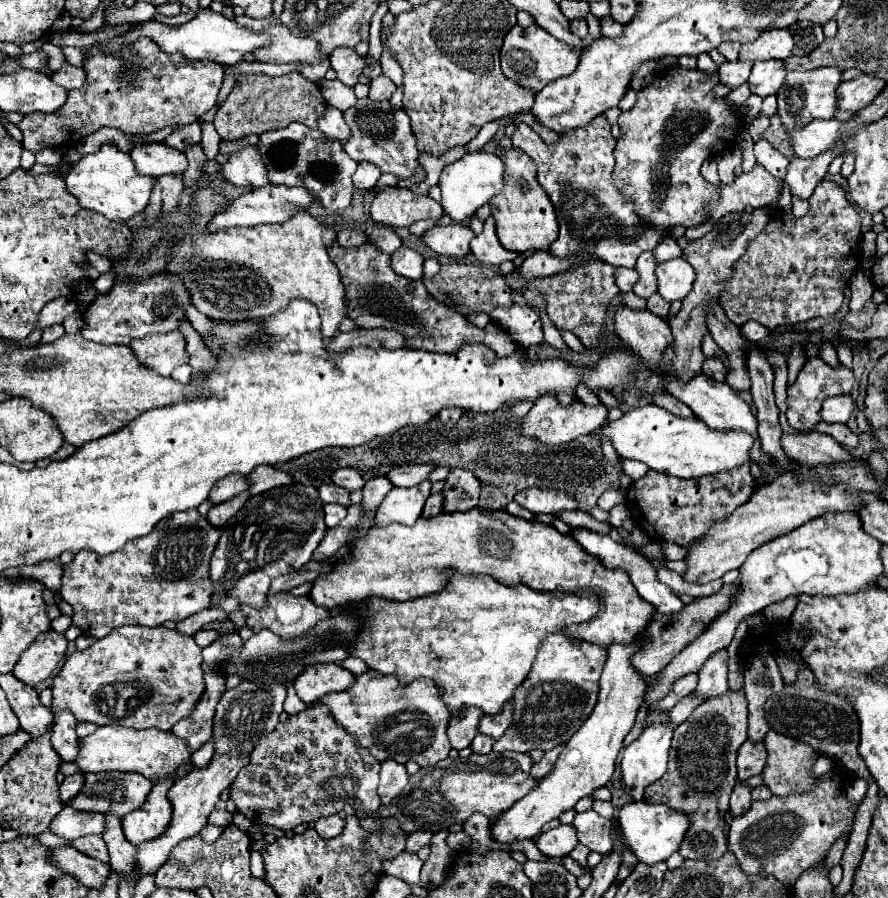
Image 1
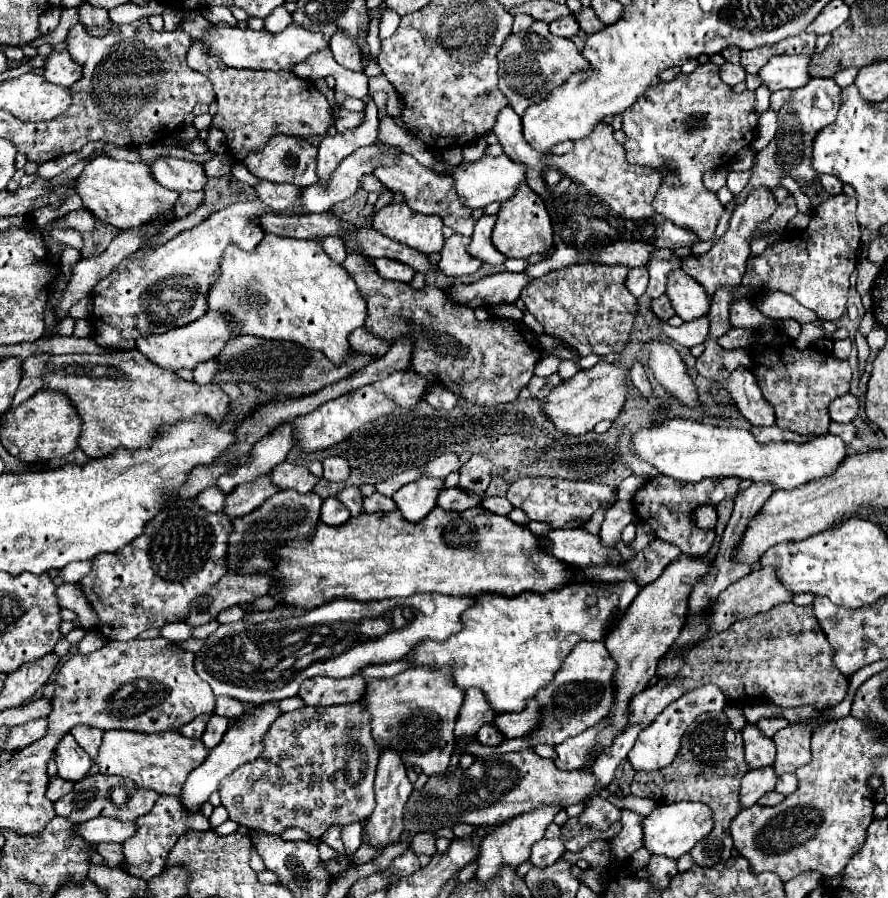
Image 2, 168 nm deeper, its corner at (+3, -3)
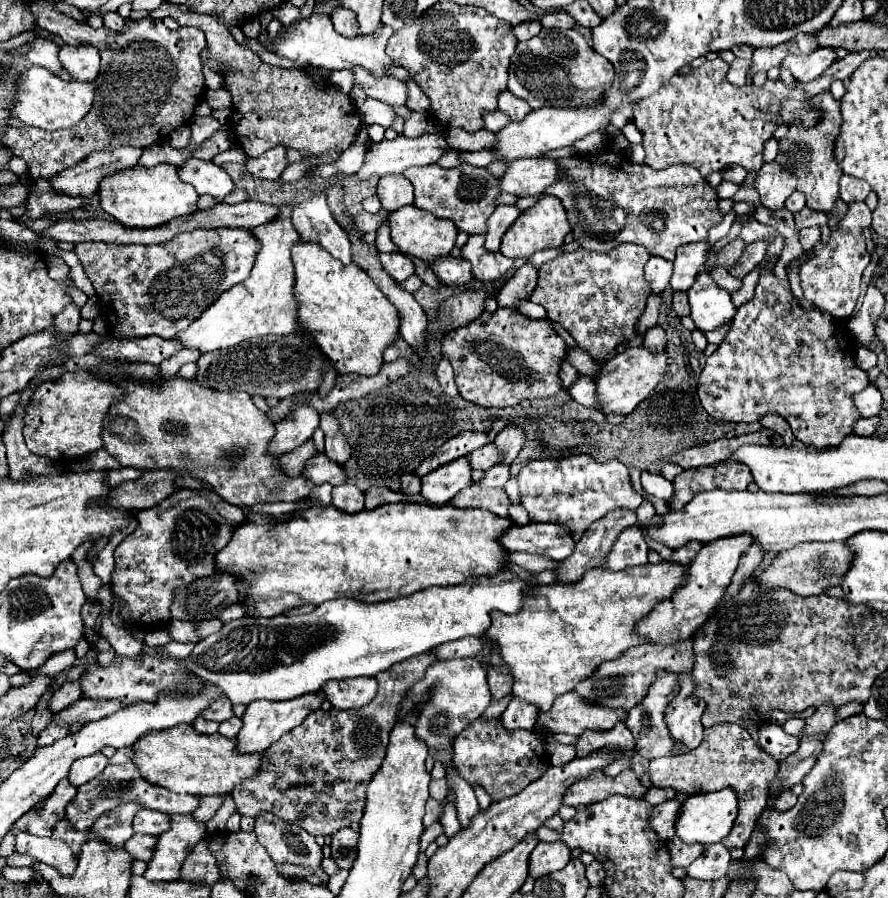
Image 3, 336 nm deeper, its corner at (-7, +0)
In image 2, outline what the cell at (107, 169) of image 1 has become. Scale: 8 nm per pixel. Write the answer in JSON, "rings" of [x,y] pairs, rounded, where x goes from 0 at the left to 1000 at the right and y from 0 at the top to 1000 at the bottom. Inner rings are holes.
{"rings":[[[107,174],[98,180],[93,194],[87,198],[87,216],[93,223],[93,229],[111,245],[134,254],[154,254],[168,249],[177,243],[193,241],[195,229],[202,220],[199,214],[184,209],[170,194],[168,183],[161,180],[134,180],[123,174]]]}

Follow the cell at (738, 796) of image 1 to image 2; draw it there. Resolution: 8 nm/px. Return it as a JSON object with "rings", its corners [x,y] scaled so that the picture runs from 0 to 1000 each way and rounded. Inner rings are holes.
{"rings":[[[861,853],[861,855],[855,855],[855,857],[846,857],[837,864],[834,869],[834,895],[841,900],[841,898],[848,898],[852,895],[852,891],[864,884],[864,882],[870,882],[873,875],[875,875],[875,862],[870,857],[870,853]]]}

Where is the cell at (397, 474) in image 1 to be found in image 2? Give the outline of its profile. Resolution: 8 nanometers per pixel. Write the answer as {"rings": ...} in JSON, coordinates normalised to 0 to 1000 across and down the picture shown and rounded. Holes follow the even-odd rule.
{"rings":[[[499,506],[499,508],[494,508],[494,510],[485,512],[485,514],[481,514],[481,519],[479,519],[479,526],[476,526],[476,528],[501,532],[503,528],[515,526],[517,521],[519,521],[517,508],[512,508],[512,506]]]}

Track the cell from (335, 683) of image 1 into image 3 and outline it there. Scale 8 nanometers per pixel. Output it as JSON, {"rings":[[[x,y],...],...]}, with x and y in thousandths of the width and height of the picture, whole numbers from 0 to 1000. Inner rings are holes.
{"rings":[[[400,754],[393,758],[368,758],[361,772],[377,790],[400,790],[413,785],[425,772],[422,754]]]}

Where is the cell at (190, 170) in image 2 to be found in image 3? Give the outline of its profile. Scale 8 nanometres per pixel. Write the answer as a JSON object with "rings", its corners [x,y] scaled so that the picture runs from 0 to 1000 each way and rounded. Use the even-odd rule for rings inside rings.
{"rings":[[[211,177],[202,186],[202,197],[206,204],[213,204],[220,208],[222,215],[233,215],[242,219],[244,224],[251,224],[253,217],[258,217],[265,208],[260,197],[242,182],[226,179],[226,177]]]}

